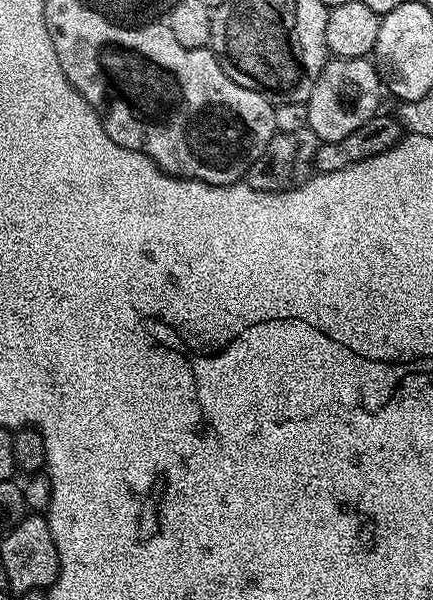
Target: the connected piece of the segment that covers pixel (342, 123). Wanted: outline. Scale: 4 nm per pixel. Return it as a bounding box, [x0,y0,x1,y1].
[304,57,384,142]

